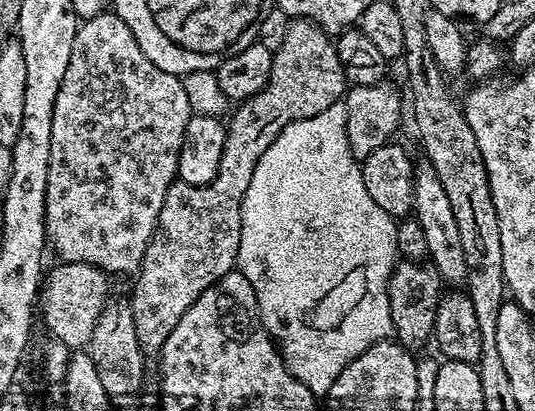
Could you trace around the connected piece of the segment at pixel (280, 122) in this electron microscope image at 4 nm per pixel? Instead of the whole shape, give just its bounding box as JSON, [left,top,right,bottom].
[131,18,347,356]

